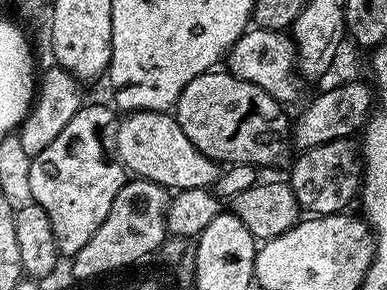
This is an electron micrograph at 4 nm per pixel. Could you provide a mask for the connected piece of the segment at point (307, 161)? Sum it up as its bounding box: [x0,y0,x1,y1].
[290,139,364,216]

